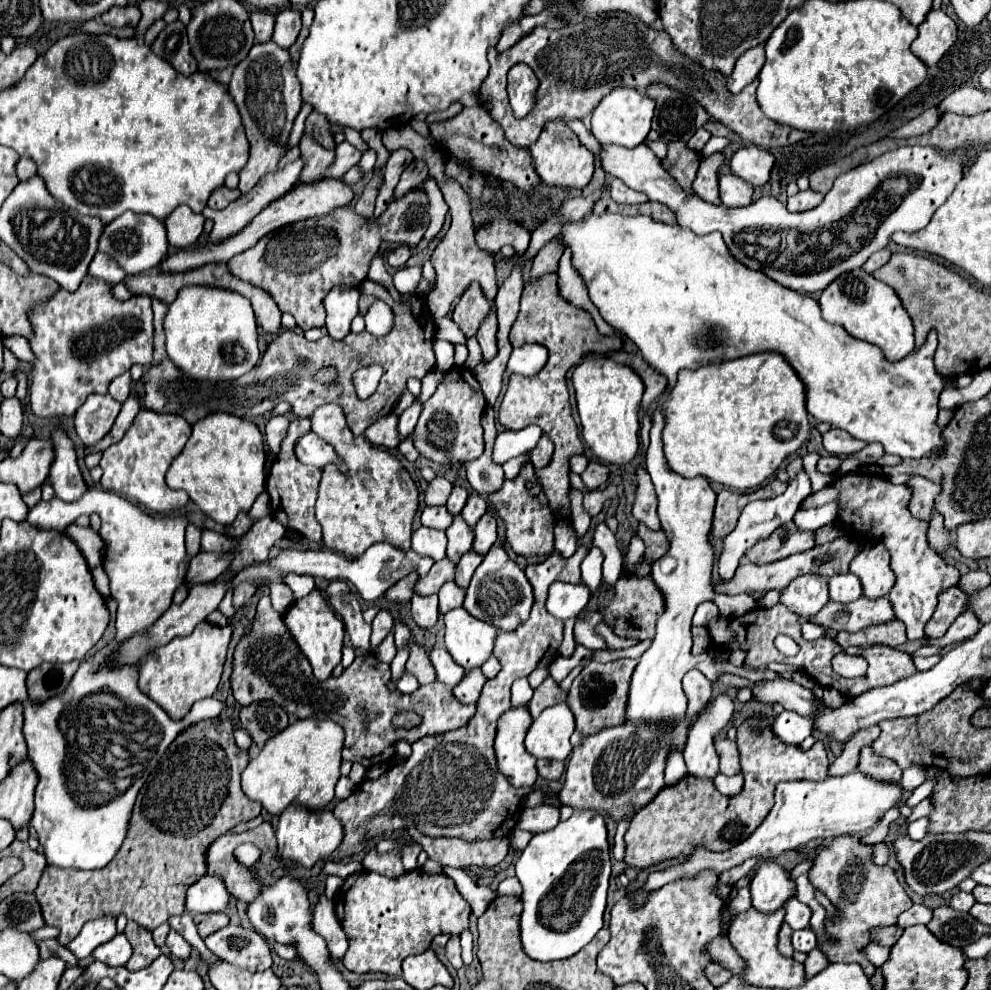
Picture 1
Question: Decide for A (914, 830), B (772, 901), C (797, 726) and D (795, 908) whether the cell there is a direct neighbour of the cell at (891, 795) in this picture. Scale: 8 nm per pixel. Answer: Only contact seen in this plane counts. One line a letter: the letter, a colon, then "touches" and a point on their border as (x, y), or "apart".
A: apart
B: touches (765, 860)
C: apart
D: apart

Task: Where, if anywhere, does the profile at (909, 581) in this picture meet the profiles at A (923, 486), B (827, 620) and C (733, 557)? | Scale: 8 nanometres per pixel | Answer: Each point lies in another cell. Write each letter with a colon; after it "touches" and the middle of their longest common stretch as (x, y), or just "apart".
A: touches (909, 509)
B: touches (891, 606)
C: touches (803, 500)

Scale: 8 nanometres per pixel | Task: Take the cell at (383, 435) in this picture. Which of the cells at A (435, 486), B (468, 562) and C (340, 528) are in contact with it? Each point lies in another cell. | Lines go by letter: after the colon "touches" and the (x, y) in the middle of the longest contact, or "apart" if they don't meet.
A: apart
B: apart
C: touches (375, 444)

